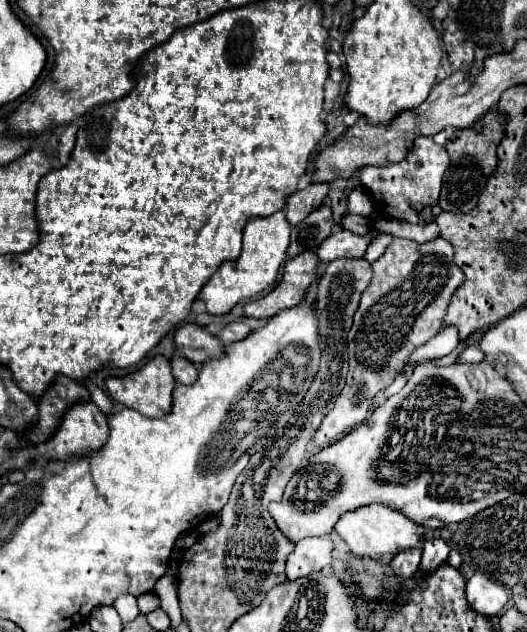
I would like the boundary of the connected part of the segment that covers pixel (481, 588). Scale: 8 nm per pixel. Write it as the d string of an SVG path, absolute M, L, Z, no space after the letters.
M476 572L466 584L468 604L482 616L496 616L508 602L504 586L492 582L488 576Z

